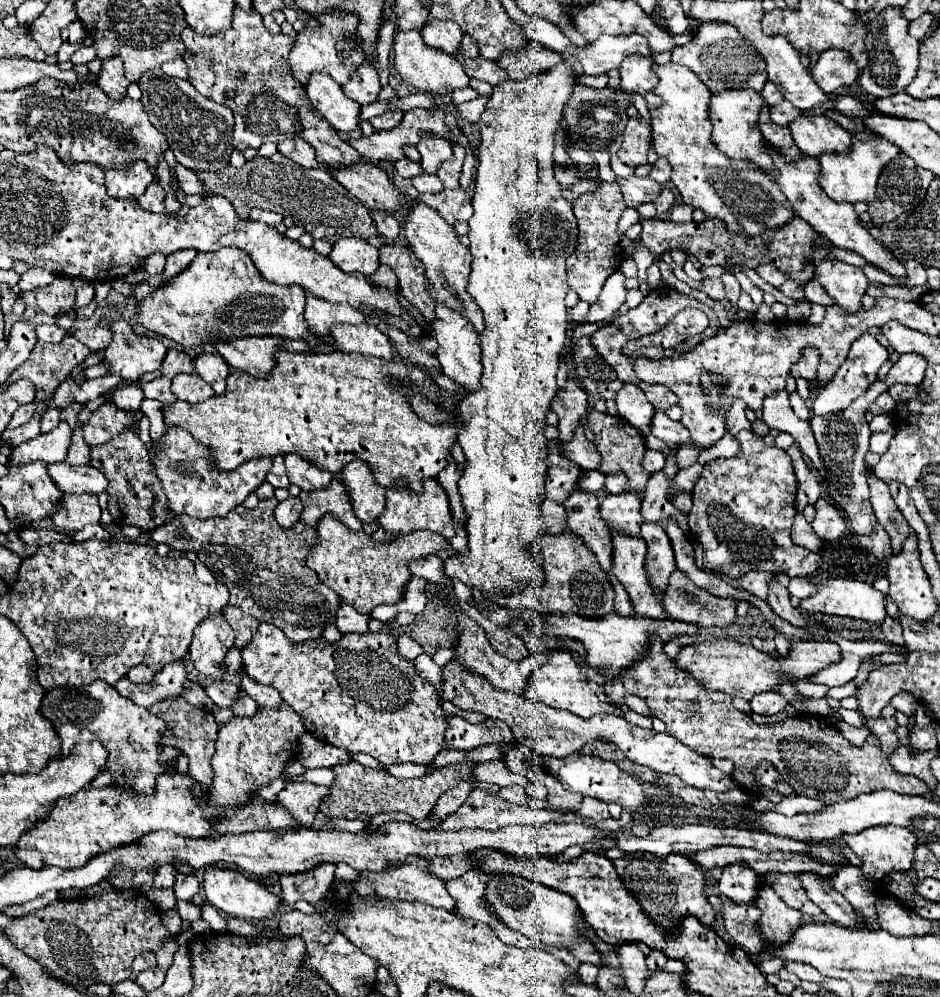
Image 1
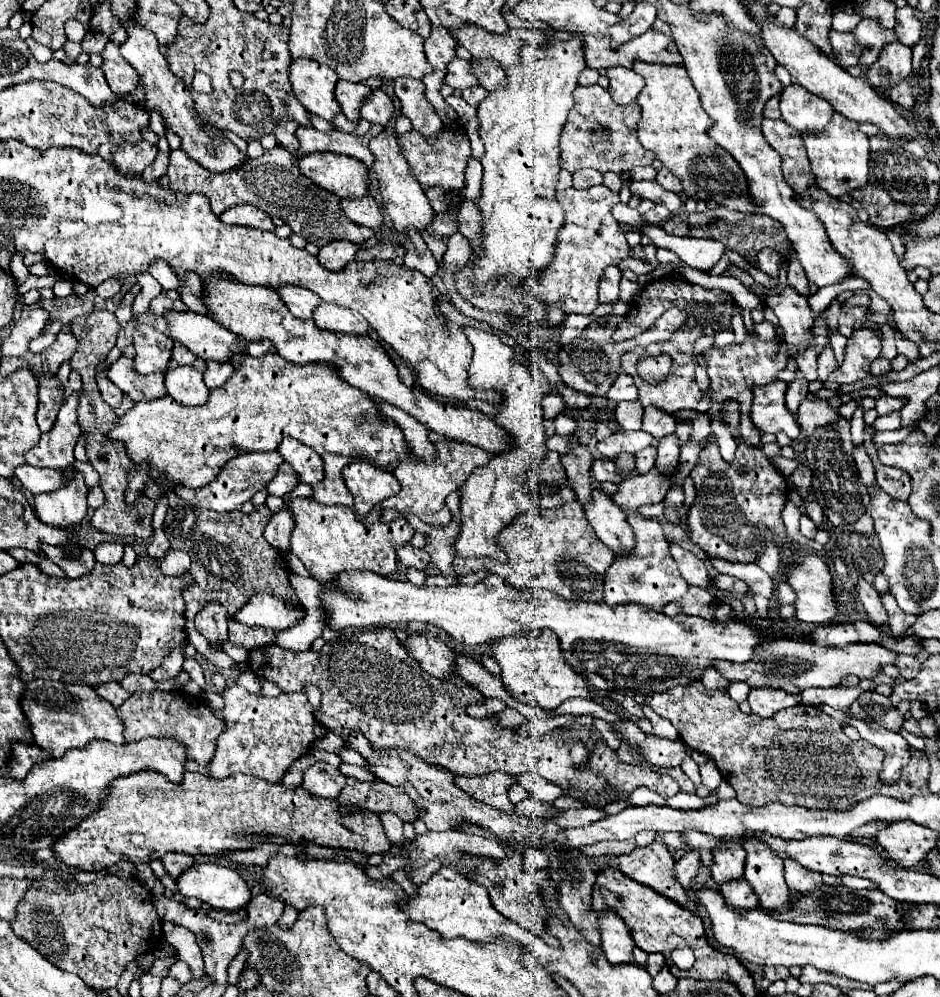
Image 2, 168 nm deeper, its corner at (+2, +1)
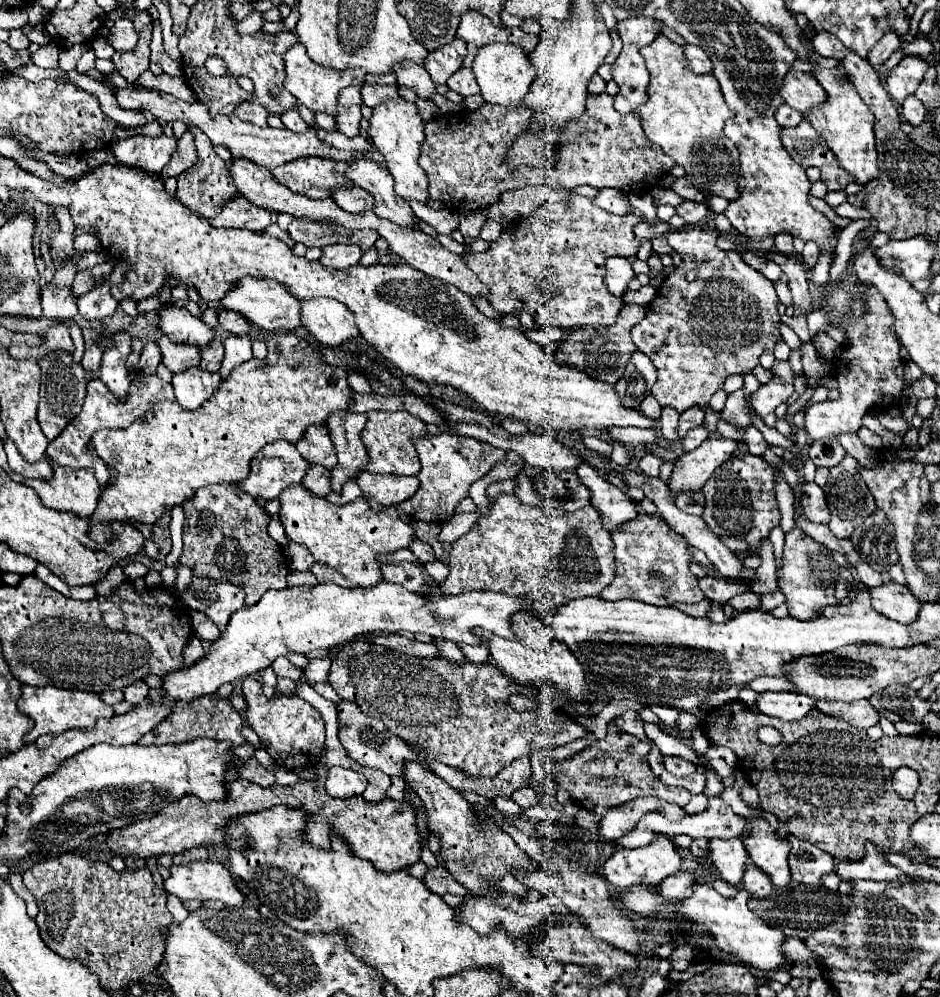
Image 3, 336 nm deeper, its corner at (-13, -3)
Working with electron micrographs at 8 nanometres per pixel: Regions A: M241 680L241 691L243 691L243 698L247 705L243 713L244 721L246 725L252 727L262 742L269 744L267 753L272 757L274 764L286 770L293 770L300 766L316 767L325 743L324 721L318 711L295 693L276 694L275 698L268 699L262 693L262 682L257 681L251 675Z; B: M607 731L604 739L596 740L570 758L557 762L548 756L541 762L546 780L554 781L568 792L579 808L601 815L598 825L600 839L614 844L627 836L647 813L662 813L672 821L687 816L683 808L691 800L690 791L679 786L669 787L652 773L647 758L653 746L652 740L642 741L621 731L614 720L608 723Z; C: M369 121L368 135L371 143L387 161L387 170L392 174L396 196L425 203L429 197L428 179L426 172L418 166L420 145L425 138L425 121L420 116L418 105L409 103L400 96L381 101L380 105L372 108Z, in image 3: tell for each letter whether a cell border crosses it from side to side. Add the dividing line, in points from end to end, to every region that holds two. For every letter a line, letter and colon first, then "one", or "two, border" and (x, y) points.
A: one
B: two, border (682, 808), (678, 804), (667, 802), (656, 796), (644, 795), (618, 804), (601, 815)
C: one

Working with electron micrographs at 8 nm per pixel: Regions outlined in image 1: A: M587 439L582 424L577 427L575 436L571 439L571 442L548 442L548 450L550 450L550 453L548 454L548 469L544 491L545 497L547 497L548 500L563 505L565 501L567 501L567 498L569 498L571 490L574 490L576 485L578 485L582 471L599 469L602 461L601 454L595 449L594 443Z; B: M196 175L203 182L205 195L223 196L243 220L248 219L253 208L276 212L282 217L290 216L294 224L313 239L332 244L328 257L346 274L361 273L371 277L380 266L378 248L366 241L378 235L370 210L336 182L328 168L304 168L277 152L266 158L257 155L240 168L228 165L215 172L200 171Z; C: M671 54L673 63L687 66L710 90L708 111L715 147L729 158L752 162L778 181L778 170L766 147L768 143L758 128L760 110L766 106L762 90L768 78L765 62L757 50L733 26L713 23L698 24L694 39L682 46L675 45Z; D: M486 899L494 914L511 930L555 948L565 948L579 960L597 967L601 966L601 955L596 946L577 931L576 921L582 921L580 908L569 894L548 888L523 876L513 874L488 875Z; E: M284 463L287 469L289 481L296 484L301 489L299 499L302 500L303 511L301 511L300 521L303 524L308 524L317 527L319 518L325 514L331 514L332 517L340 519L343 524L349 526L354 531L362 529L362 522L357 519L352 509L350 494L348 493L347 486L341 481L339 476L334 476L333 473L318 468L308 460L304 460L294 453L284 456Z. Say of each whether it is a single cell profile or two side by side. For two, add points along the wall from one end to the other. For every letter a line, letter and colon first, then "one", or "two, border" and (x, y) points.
A: two, border (550, 453), (558, 452), (562, 454), (569, 460), (572, 460), (582, 470)
B: two, border (365, 240), (361, 237), (344, 236), (332, 244)
C: two, border (761, 91), (750, 87), (734, 87), (711, 93)
D: one
E: two, border (335, 476), (330, 481), (330, 484), (325, 487), (302, 491)

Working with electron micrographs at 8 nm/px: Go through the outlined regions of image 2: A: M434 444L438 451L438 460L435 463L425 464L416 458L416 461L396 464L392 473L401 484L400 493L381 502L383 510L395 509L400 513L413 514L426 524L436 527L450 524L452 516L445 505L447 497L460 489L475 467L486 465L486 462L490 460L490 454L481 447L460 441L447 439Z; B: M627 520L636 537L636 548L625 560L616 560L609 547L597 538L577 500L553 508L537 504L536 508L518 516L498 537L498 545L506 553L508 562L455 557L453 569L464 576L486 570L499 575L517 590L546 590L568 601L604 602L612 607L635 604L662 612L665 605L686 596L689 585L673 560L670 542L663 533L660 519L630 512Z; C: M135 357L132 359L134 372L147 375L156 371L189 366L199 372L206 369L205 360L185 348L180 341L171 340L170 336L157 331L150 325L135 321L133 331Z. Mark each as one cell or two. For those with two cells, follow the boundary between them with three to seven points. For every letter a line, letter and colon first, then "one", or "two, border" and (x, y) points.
A: one
B: two, border (616, 560), (604, 574), (602, 586), (603, 601)
C: two, border (174, 340), (171, 354), (167, 361), (168, 368)

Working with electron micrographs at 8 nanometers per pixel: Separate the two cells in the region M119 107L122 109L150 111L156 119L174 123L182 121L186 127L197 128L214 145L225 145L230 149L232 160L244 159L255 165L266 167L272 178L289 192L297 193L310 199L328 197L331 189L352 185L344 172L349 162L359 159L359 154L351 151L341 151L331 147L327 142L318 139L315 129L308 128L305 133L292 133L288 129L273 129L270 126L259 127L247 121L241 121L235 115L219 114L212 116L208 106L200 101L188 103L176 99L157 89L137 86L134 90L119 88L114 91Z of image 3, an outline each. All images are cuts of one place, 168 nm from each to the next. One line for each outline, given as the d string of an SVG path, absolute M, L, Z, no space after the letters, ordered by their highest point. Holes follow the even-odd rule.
M137 86L134 90L128 88L119 88L114 91L119 107L122 109L146 110L150 111L156 119L166 121L166 123L174 123L182 121L186 127L197 128L205 137L214 145L225 145L230 149L232 160L244 159L251 161L255 165L266 167L268 170L282 163L294 161L303 157L313 156L325 159L334 159L334 161L343 161L349 163L355 159L359 159L359 154L351 151L341 151L335 147L331 147L327 142L318 139L315 129L308 128L305 133L292 133L288 129L273 129L270 126L259 127L247 121L241 121L235 115L219 114L212 116L208 106L200 101L188 103L181 99L176 99L173 95L168 95L157 89L145 88Z
M303 157L270 169L272 178L289 192L310 199L328 197L331 189L352 185L344 172L349 163L320 157Z

